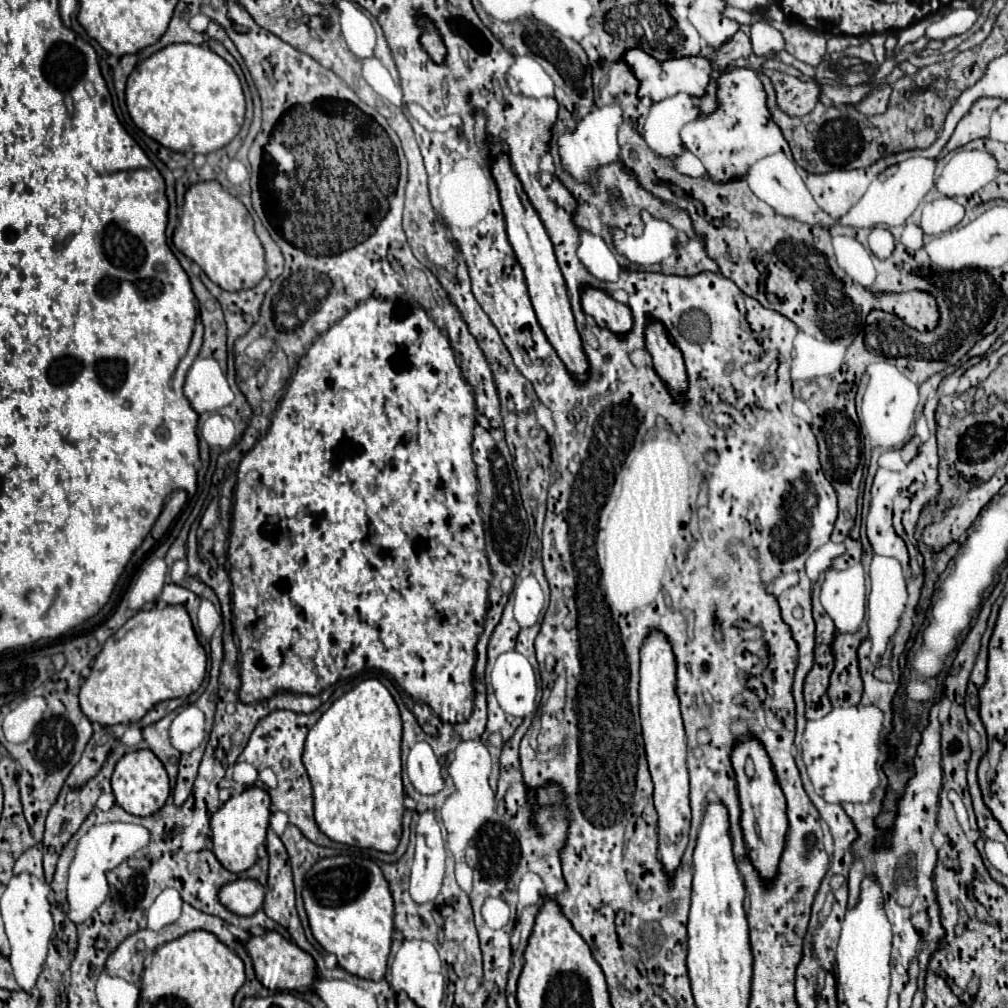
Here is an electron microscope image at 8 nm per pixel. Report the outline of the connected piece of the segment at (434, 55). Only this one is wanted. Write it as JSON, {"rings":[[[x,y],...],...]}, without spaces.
{"rings":[[[419,14],[417,16],[417,26],[421,28],[421,38],[419,38],[421,48],[429,54],[429,58],[435,64],[443,64],[445,56],[447,56],[447,48],[445,48],[443,40],[441,40],[441,34],[435,28],[435,24],[427,16]]]}

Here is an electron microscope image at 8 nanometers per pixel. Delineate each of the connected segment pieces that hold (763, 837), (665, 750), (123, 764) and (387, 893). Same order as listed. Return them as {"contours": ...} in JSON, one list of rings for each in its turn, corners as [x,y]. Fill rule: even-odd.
{"contours":[[[[747,738],[745,742],[737,742],[731,754],[731,762],[733,762],[733,770],[737,774],[737,786],[739,786],[739,802],[741,802],[741,826],[743,826],[743,834],[745,834],[745,842],[749,846],[749,858],[755,864],[755,868],[759,870],[761,878],[769,880],[775,876],[777,872],[777,862],[779,856],[783,852],[785,846],[785,834],[787,834],[787,814],[785,814],[785,796],[777,784],[771,760],[763,748],[763,744],[755,738]],[[747,762],[753,762],[755,772],[753,778],[749,778],[745,774],[745,766]]],[[[651,630],[641,646],[641,726],[647,750],[647,762],[655,784],[655,808],[659,814],[659,854],[667,874],[671,874],[687,846],[691,808],[689,808],[689,774],[685,766],[687,738],[679,712],[679,698],[675,692],[675,656],[669,638],[661,630]]],[[[135,750],[127,752],[115,766],[113,778],[111,778],[113,794],[117,798],[117,804],[135,816],[151,816],[165,804],[169,796],[169,776],[161,764],[161,760],[151,750]]],[[[333,856],[319,860],[305,876],[303,902],[315,940],[337,956],[343,970],[375,982],[385,976],[393,940],[393,896],[381,868],[371,858]]]]}

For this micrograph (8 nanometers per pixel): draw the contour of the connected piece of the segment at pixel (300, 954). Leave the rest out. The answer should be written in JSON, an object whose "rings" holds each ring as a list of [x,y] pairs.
{"rings":[[[265,932],[263,936],[251,936],[251,940],[245,942],[245,948],[253,958],[257,980],[271,992],[273,990],[297,990],[297,992],[313,990],[313,980],[317,980],[315,960],[305,950],[297,948],[297,944],[285,940],[281,934]]]}

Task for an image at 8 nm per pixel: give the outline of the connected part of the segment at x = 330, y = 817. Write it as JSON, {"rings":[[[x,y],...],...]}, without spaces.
{"rings":[[[375,678],[363,680],[353,690],[337,698],[317,720],[305,740],[303,764],[313,784],[315,820],[323,834],[333,842],[393,852],[401,840],[403,782],[401,782],[401,716],[389,690]]]}

